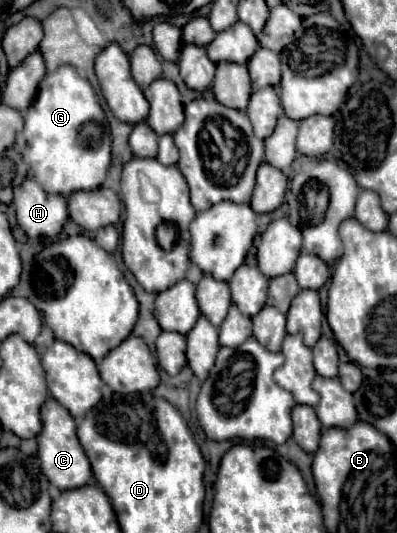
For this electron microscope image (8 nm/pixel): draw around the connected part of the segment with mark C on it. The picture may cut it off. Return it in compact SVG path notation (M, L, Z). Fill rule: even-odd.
M52 397L46 399L40 413L42 413L42 425L44 425L38 435L38 457L40 457L42 473L46 473L48 481L58 489L78 489L78 487L86 485L92 475L92 469L90 469L90 461L78 441L74 419Z

